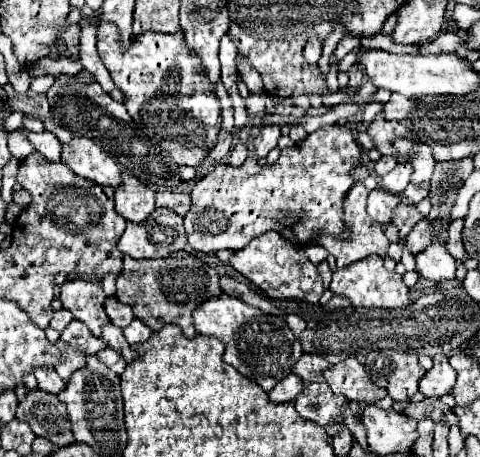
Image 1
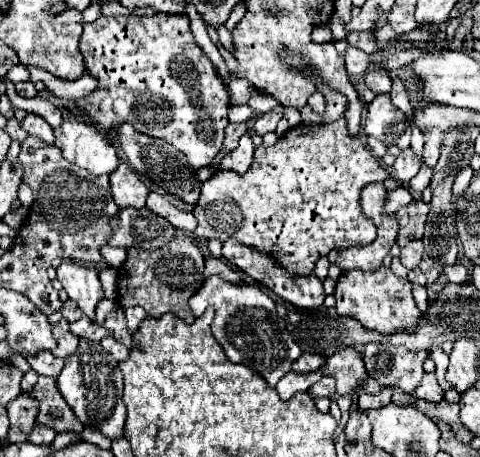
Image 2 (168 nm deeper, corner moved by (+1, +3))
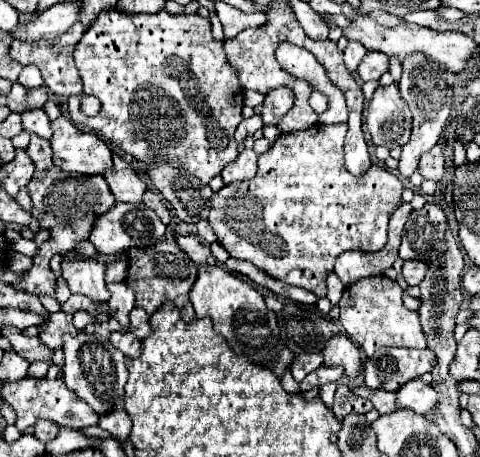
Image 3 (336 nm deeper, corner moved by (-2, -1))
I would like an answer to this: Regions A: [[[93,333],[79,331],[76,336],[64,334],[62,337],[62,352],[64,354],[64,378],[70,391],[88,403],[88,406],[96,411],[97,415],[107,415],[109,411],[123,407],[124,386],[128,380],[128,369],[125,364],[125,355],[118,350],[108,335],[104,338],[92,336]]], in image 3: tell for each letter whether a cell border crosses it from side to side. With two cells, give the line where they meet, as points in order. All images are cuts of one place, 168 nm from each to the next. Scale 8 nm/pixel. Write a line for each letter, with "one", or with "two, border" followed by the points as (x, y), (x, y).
A: one

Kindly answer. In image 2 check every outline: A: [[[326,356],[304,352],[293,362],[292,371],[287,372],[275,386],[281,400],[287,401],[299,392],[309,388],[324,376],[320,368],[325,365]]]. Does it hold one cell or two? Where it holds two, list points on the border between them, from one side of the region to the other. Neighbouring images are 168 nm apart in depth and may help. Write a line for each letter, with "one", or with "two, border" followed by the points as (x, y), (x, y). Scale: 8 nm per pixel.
A: two, border (319, 370), (316, 369), (309, 373), (291, 371)

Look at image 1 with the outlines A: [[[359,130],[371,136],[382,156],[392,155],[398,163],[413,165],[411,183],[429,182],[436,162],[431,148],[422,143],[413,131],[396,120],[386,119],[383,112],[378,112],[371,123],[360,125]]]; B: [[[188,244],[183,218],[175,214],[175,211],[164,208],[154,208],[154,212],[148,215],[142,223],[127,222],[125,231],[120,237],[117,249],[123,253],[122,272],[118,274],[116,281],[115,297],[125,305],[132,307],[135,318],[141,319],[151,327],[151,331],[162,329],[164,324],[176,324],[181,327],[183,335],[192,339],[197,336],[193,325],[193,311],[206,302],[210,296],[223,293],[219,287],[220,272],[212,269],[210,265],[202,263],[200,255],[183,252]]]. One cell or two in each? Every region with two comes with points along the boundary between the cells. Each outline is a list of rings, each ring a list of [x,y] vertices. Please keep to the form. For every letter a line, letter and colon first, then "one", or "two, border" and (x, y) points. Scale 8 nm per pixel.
A: one
B: two, border (182, 251), (175, 251), (172, 254), (159, 258), (136, 259), (129, 255), (123, 256)

